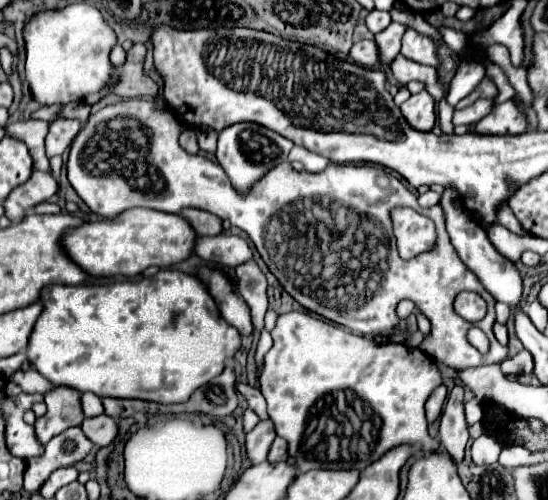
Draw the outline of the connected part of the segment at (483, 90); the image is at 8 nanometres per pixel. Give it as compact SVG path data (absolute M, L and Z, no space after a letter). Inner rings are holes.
M483 78L483 82L479 84L479 88L477 90L473 90L469 96L465 96L461 102L458 103L457 109L467 108L467 106L471 106L475 100L479 100L479 98L495 98L497 96L497 88L495 88L495 84L489 80L489 78Z

